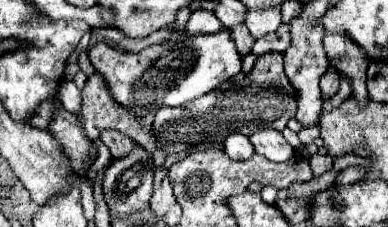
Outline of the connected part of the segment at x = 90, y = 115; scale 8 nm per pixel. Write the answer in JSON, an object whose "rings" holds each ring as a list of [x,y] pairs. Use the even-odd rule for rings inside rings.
{"rings":[[[96,72],[88,78],[84,90],[82,90],[82,110],[78,112],[78,118],[80,122],[84,124],[84,130],[86,134],[94,140],[98,138],[98,132],[100,130],[106,130],[106,128],[114,128],[114,130],[120,130],[124,134],[128,134],[134,142],[142,144],[154,158],[154,164],[156,166],[162,166],[164,160],[166,160],[166,152],[162,152],[162,146],[158,146],[158,142],[154,142],[154,130],[150,130],[150,126],[142,126],[140,118],[132,112],[132,110],[126,110],[126,106],[118,106],[112,98],[110,98],[110,88],[106,86],[106,80]]]}

